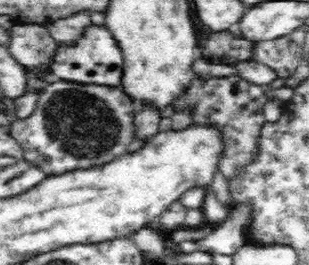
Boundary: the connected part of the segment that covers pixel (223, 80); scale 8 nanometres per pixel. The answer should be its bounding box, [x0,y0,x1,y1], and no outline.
[173,75,269,181]

